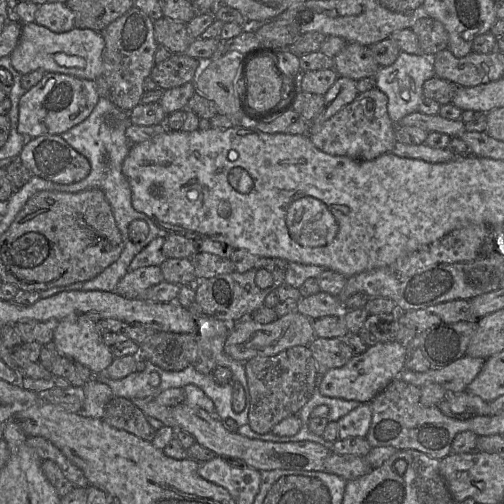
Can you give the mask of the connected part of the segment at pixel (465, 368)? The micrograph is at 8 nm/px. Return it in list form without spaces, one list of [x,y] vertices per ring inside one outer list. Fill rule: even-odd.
[[[465,355],[443,368],[430,368],[425,372],[403,369],[398,378],[419,388],[439,384],[447,392],[463,392],[480,373],[485,361]]]

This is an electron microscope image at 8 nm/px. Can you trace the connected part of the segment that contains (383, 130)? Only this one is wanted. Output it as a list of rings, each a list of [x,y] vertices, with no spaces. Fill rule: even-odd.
[[[377,87],[363,93],[330,119],[309,129],[309,137],[316,148],[324,153],[370,161],[391,152],[397,143],[395,124],[388,115],[388,97]]]

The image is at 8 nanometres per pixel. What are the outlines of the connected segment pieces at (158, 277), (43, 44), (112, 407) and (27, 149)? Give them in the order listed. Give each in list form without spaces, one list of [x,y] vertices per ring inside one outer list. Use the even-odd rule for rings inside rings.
[[[160,266],[141,267],[129,270],[119,281],[115,292],[128,299],[139,298],[141,293],[164,281]]]
[[[36,22],[22,25],[20,39],[10,55],[13,68],[21,75],[34,70],[63,73],[86,80],[96,80],[102,72],[105,41],[101,32],[74,27],[68,32],[55,33]]]
[[[112,398],[102,419],[111,427],[129,432],[148,442],[152,442],[156,435],[157,430],[150,425],[144,413],[126,398]]]
[[[60,135],[28,139],[18,160],[35,176],[58,184],[79,182],[90,172],[87,158]]]

